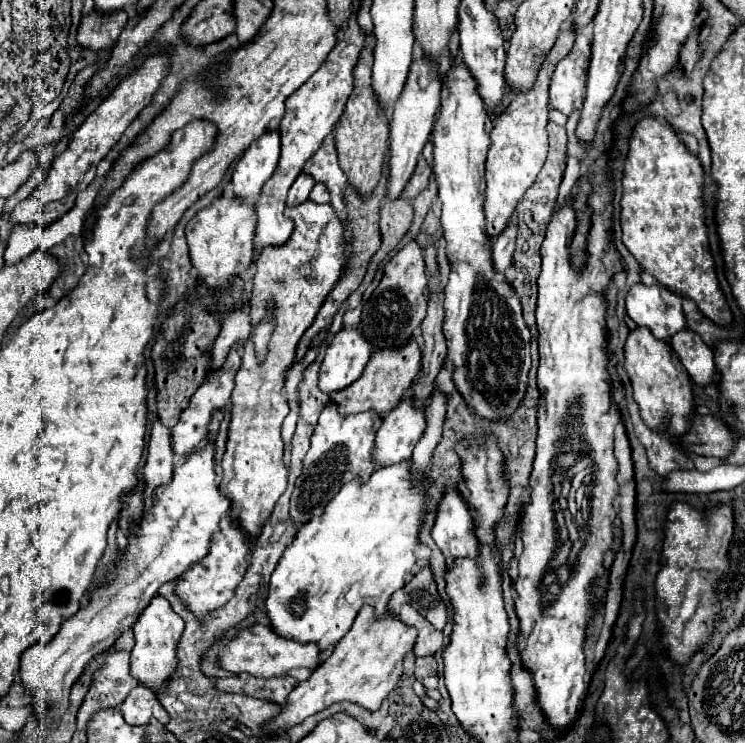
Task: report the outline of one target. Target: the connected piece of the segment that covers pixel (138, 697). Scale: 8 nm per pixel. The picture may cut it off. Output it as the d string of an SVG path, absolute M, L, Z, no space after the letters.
M137 685L135 689L131 689L121 705L121 713L129 725L147 725L153 717L161 725L169 721L169 713L163 709L157 695L145 685Z

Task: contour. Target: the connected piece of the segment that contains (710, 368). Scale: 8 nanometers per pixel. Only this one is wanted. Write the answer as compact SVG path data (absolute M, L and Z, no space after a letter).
M683 329L681 333L675 333L669 341L673 351L679 355L683 367L687 369L689 377L697 385L709 385L715 379L715 361L713 361L713 349L703 343L703 339L691 331Z

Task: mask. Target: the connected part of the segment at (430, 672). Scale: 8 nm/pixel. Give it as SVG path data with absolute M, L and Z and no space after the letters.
M417 657L415 661L415 679L421 681L427 689L437 689L437 663L435 657Z

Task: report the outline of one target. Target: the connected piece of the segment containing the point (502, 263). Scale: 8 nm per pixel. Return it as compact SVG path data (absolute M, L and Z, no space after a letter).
M513 217L513 223L507 225L507 229L493 241L491 245L491 259L493 267L499 273L505 273L505 269L513 263L513 251L515 251L515 235L517 235L517 223Z

